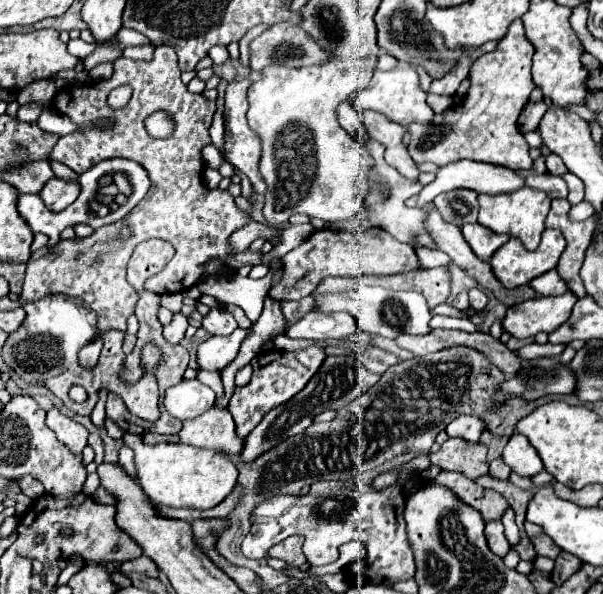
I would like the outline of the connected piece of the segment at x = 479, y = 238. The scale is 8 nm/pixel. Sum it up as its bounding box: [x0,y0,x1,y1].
[461,224,509,262]

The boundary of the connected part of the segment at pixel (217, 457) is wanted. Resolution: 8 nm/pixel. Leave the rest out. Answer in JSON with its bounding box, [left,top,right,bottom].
[122,432,239,510]

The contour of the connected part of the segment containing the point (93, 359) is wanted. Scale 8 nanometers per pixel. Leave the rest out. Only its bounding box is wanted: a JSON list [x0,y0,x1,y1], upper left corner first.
[79,342,101,366]

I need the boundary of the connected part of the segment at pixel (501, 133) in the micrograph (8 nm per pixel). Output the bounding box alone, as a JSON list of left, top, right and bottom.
[409,20,535,170]

